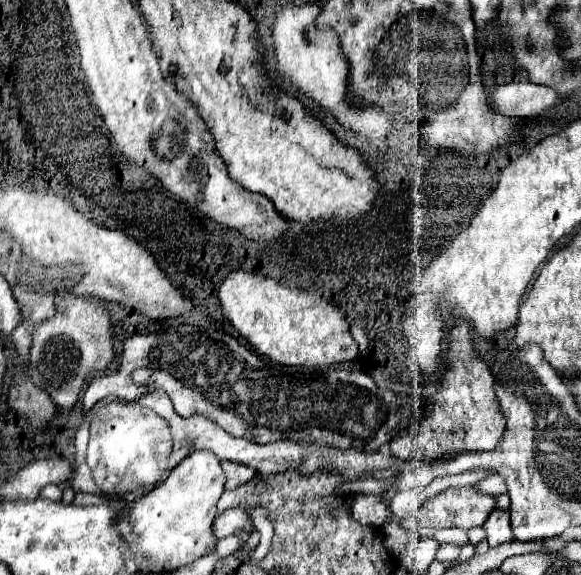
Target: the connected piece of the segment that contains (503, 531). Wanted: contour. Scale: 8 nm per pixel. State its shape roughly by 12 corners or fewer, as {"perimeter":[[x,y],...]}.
{"perimeter":[[494,509],[482,527],[488,545],[514,541],[510,513]]}

